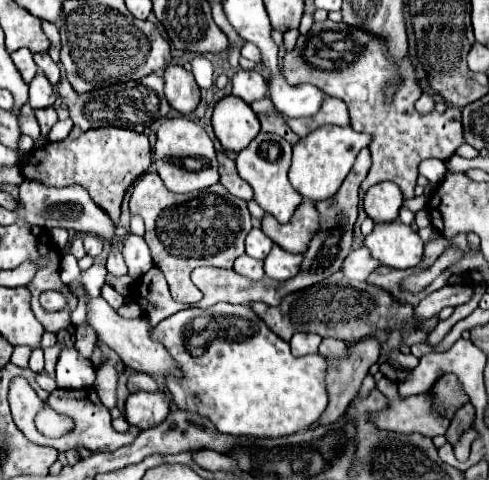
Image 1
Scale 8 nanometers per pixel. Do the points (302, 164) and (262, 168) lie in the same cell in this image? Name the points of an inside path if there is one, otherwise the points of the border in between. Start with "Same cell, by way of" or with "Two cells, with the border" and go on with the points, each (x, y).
Two cells, with the border (292, 146), (292, 163), (288, 172), (288, 178), (291, 182), (291, 185), (304, 198)

